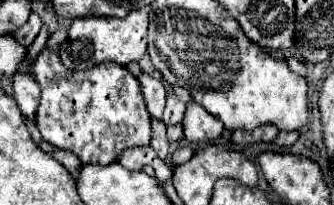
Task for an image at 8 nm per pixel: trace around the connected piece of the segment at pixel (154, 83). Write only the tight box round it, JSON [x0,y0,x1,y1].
[140,72,166,118]

